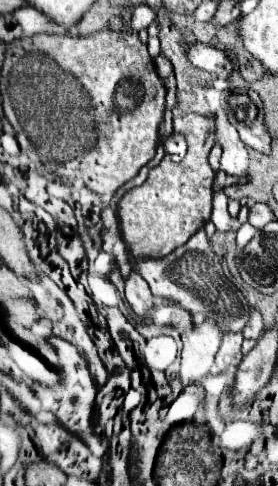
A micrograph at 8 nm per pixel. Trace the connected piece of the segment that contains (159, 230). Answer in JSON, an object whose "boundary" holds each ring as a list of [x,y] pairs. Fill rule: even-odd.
{"boundary":[[[198,114],[176,116],[174,132],[184,134],[186,138],[186,158],[176,164],[164,154],[162,162],[150,170],[148,180],[138,188],[128,190],[116,208],[122,240],[126,242],[132,260],[168,256],[210,220],[214,172],[208,164],[208,152],[214,146],[214,122],[212,118]]]}

